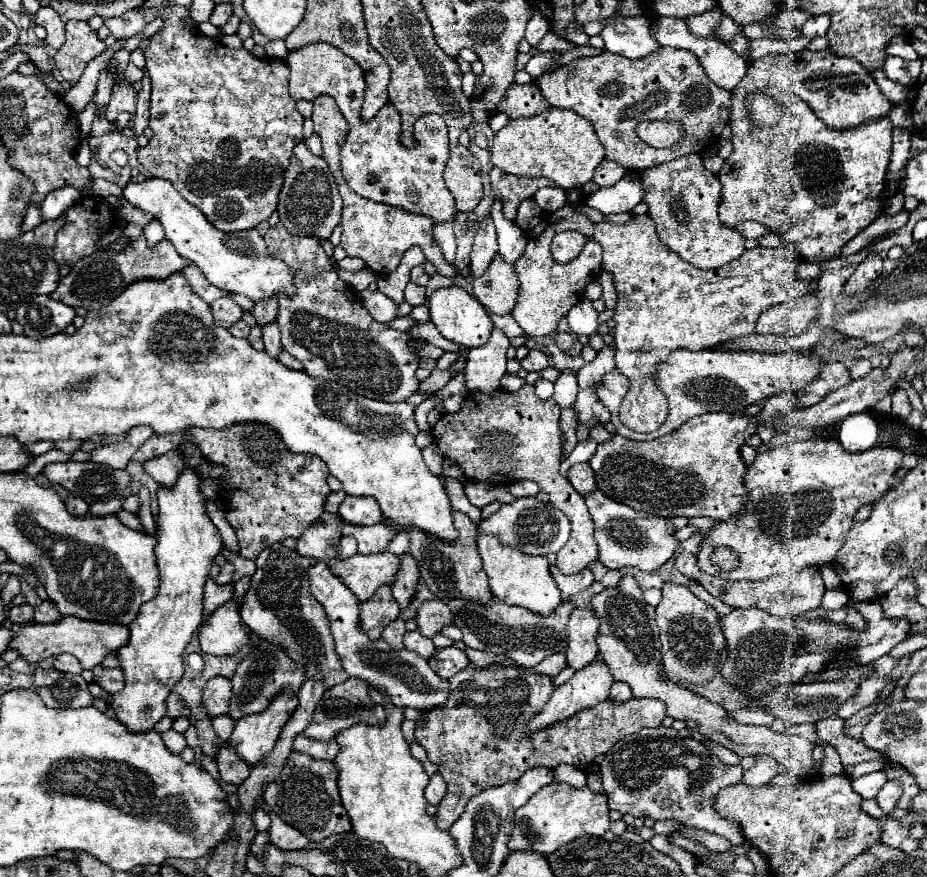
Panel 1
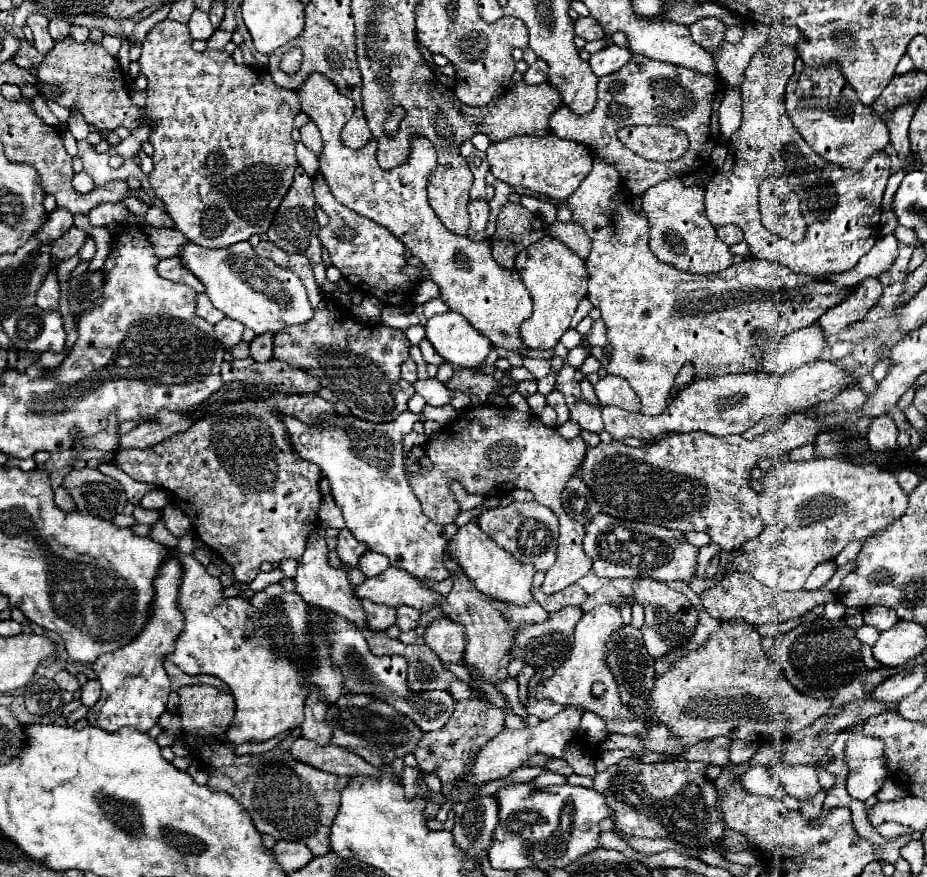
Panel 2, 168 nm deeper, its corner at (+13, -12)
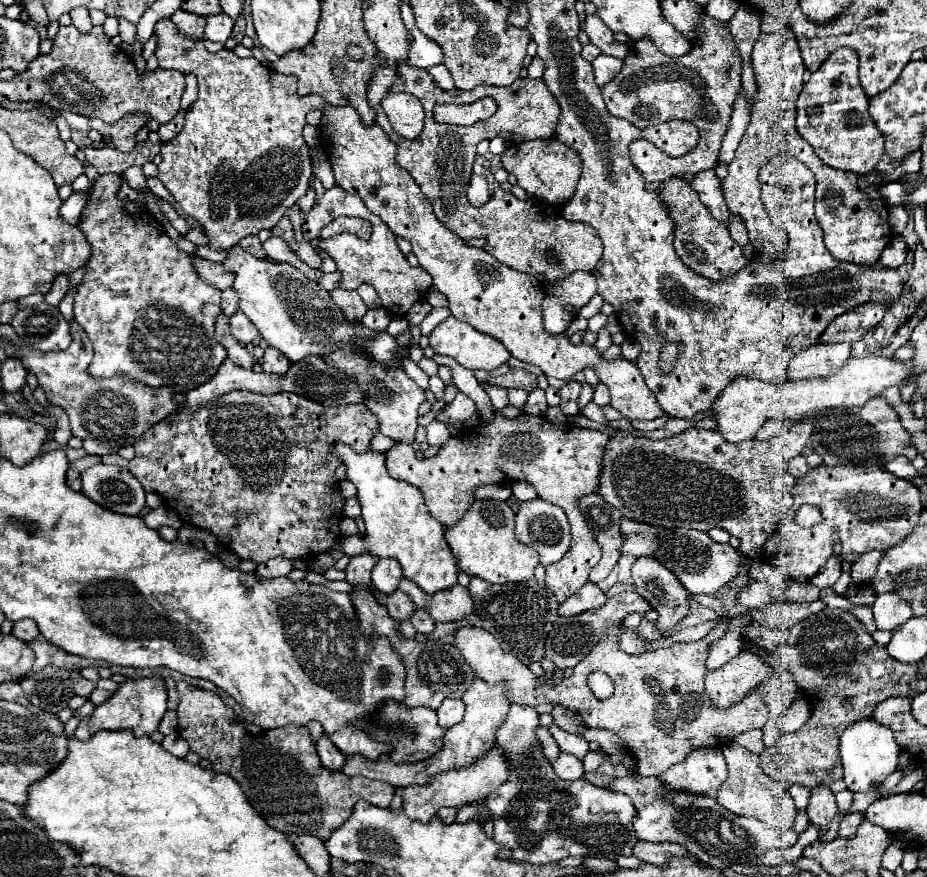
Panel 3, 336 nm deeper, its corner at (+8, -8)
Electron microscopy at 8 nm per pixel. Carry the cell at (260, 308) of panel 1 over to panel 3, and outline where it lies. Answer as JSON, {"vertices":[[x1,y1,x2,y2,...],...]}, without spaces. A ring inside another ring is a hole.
{"vertices":[[267,347,265,355,261,359,261,367,265,373,275,373,275,375,285,375,289,369,289,361,285,361,285,357,281,357,281,353,277,353,277,349]]}

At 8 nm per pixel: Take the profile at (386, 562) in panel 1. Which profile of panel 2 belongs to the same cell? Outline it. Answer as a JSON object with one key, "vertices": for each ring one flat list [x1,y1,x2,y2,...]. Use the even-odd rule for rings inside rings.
{"vertices":[[388,567,384,573,376,577,364,579,364,583,354,587,354,595,358,599,368,599,380,605,412,605,416,609,434,607,442,595,424,587,418,579,408,575,404,569]]}

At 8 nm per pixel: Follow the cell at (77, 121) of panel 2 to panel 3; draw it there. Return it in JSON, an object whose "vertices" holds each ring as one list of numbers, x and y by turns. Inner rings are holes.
{"vertices":[[137,113,137,115,121,117,121,121,115,121,115,123,103,123,101,119,91,119,89,123,97,133,101,133,103,139,111,141,113,147,119,145,121,153,131,153,131,149,135,147,135,137,139,129,145,127,149,121,151,121,149,115]]}

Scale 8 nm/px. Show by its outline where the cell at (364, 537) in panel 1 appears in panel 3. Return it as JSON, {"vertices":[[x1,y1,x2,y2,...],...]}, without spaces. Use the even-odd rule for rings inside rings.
{"vertices":[[381,559,377,563,377,567,373,569,371,577,373,577,373,585,381,593,389,595,389,593,397,591,397,587,399,587,399,581,403,577,401,565,397,565,397,561,393,561,393,559]]}

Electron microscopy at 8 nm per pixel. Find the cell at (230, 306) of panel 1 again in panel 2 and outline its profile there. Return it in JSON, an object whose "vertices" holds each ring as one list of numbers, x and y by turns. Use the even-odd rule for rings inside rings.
{"vertices":[[224,317,220,323,214,325,214,335,226,349,234,347,242,339,242,331,244,331,244,325,228,317]]}

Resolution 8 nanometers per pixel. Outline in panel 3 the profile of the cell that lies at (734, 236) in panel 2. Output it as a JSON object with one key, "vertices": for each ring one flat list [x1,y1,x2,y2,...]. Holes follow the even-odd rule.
{"vertices":[[707,169,707,171,697,173,689,185,699,195,699,201,713,213,713,217,727,225,729,223,729,209,725,205,721,183,719,183,715,171]]}

